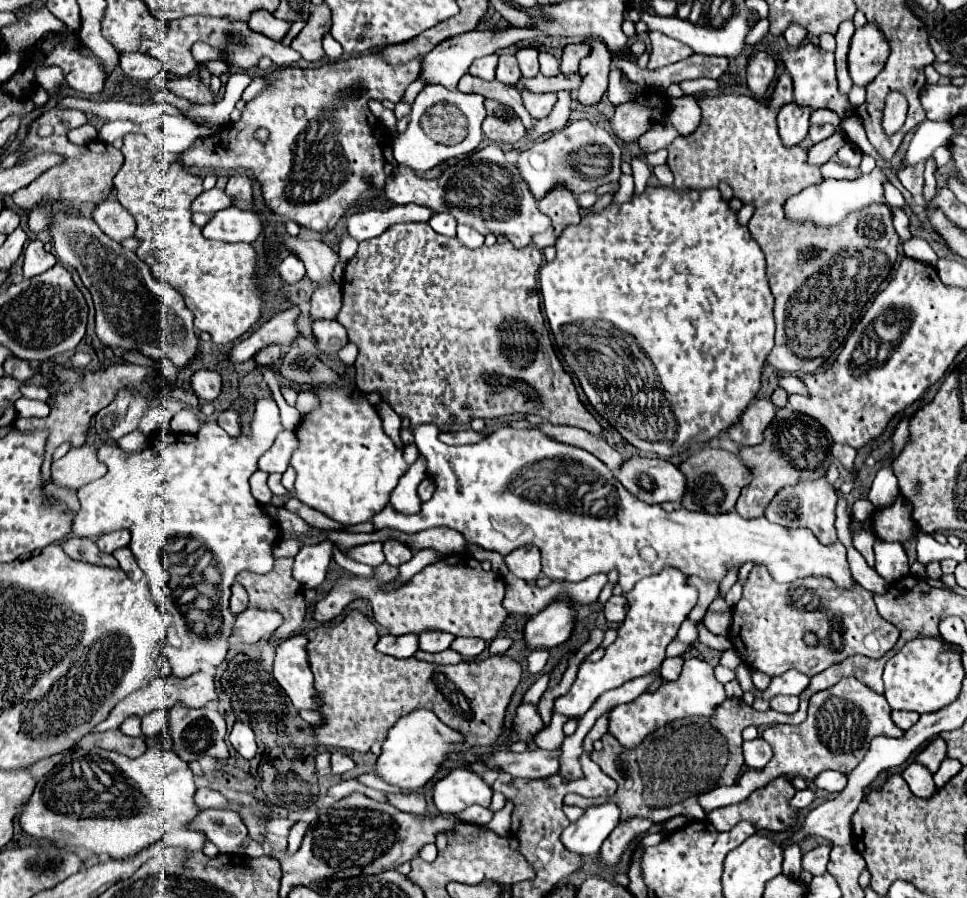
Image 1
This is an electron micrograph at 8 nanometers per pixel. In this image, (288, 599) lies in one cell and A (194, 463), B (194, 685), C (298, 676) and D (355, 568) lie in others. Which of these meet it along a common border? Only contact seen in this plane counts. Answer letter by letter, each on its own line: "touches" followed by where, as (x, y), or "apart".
A: touches (255, 572)
B: apart
C: touches (283, 640)
D: apart

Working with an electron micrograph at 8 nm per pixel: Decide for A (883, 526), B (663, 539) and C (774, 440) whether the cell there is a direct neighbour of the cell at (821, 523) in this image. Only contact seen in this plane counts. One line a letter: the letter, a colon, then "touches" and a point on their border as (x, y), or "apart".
A: apart
B: touches (800, 528)
C: touches (790, 486)

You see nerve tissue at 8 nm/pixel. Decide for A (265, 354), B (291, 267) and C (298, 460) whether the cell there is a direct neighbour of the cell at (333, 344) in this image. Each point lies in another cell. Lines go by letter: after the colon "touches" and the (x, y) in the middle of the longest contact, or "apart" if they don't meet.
A: apart
B: apart
C: apart

